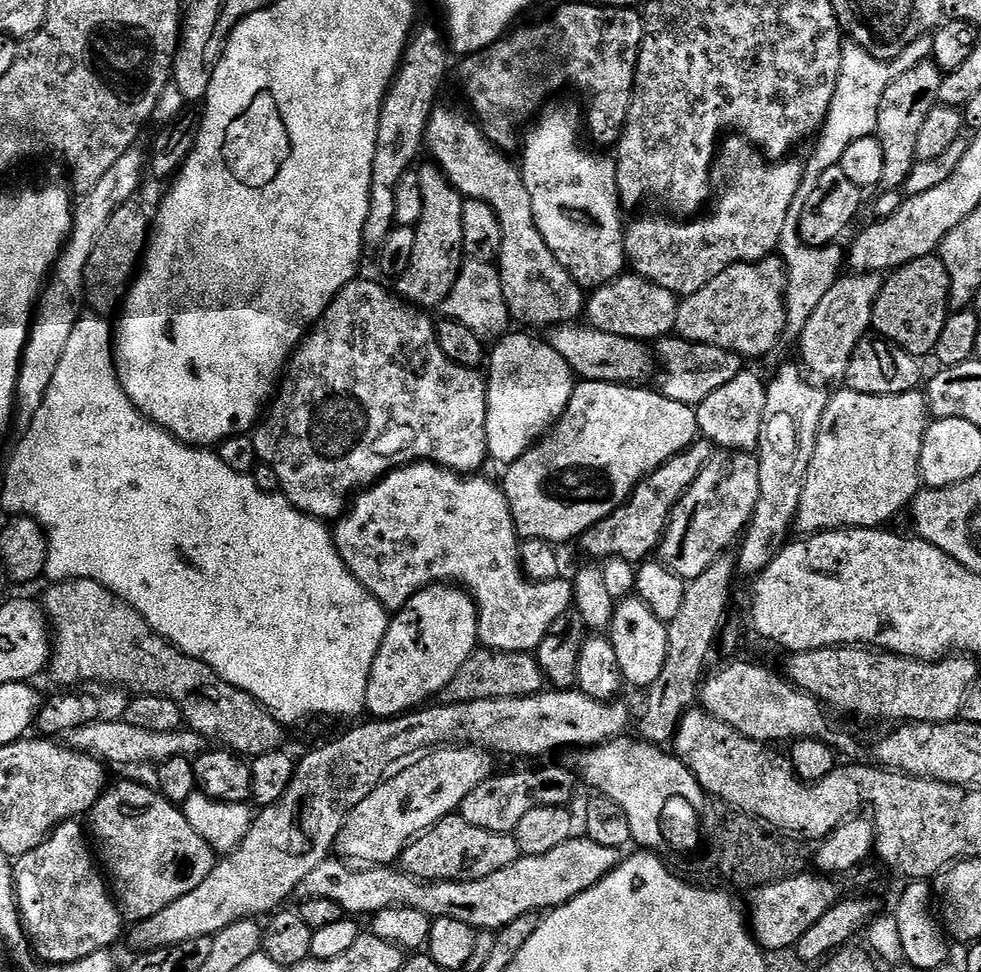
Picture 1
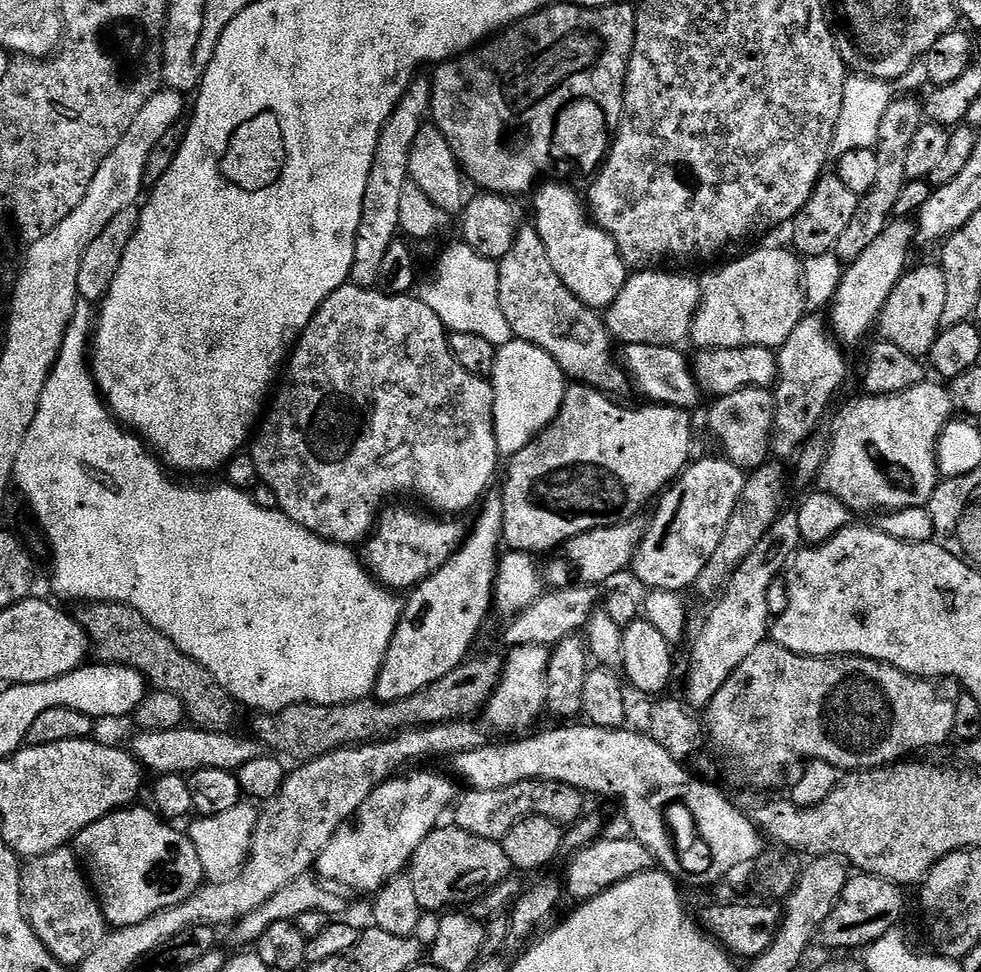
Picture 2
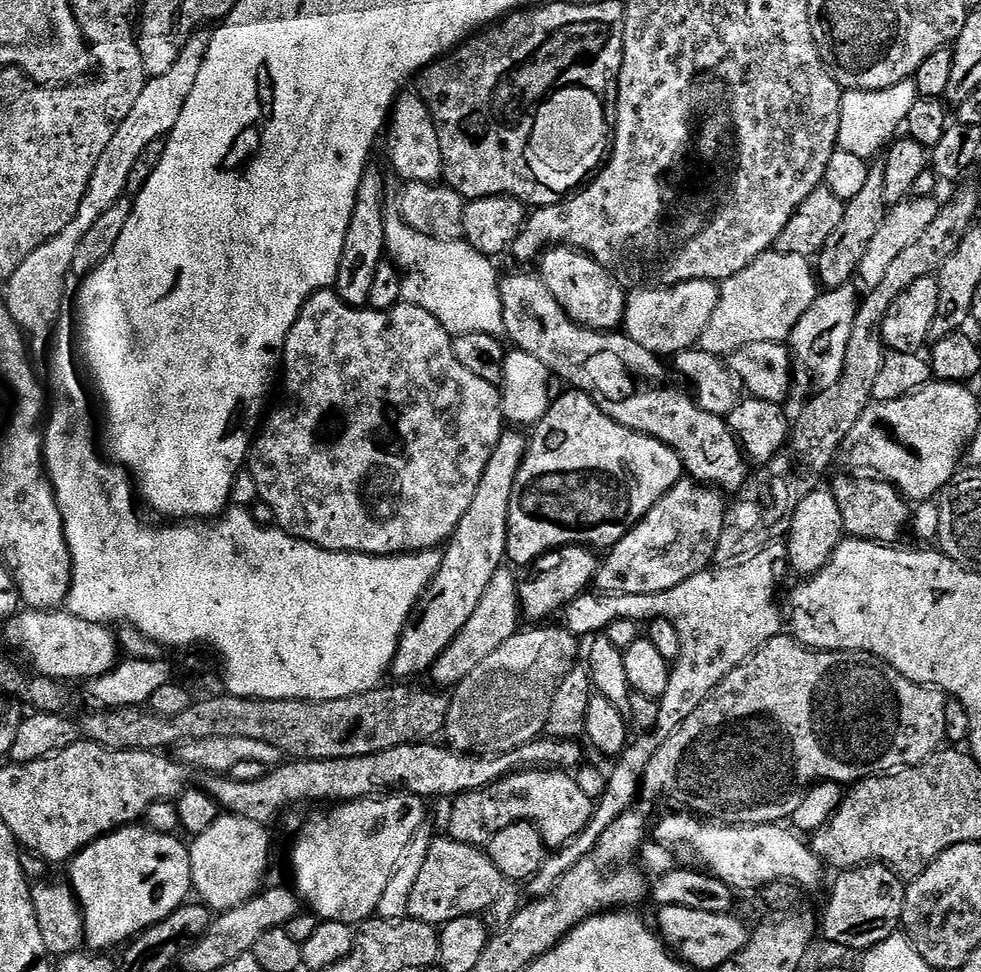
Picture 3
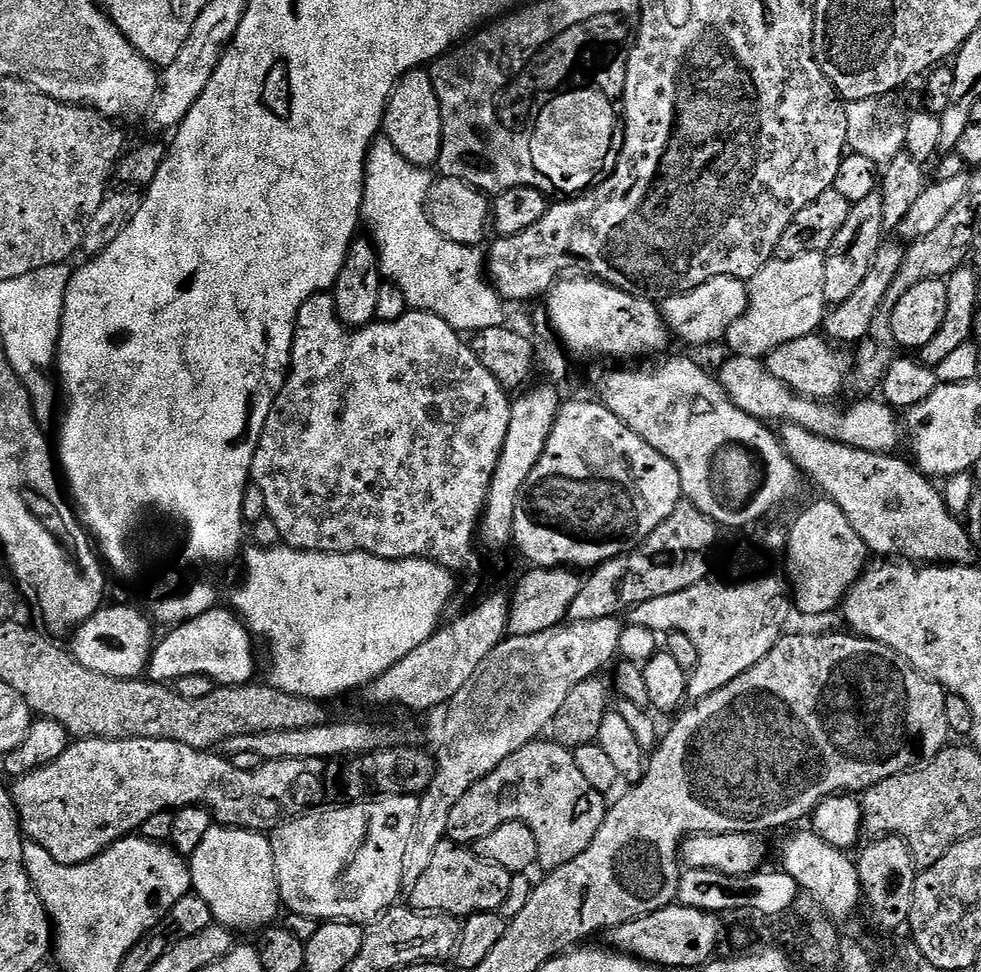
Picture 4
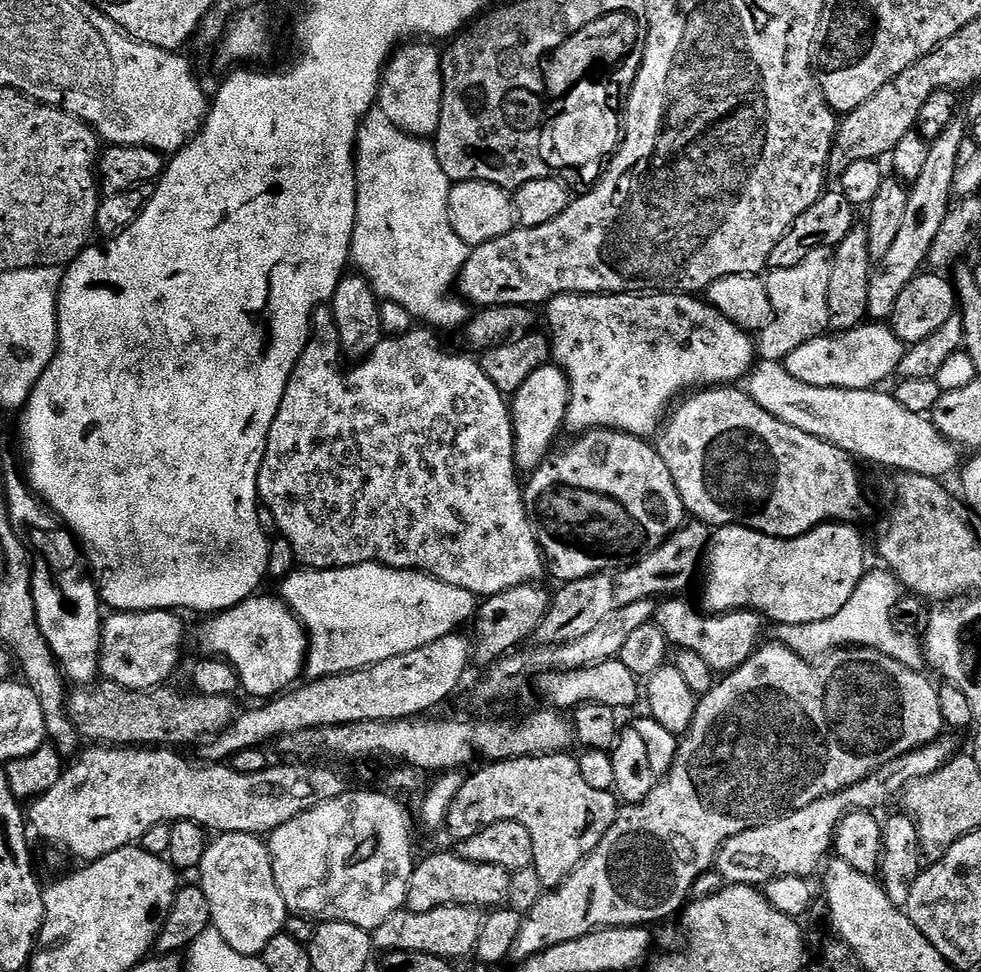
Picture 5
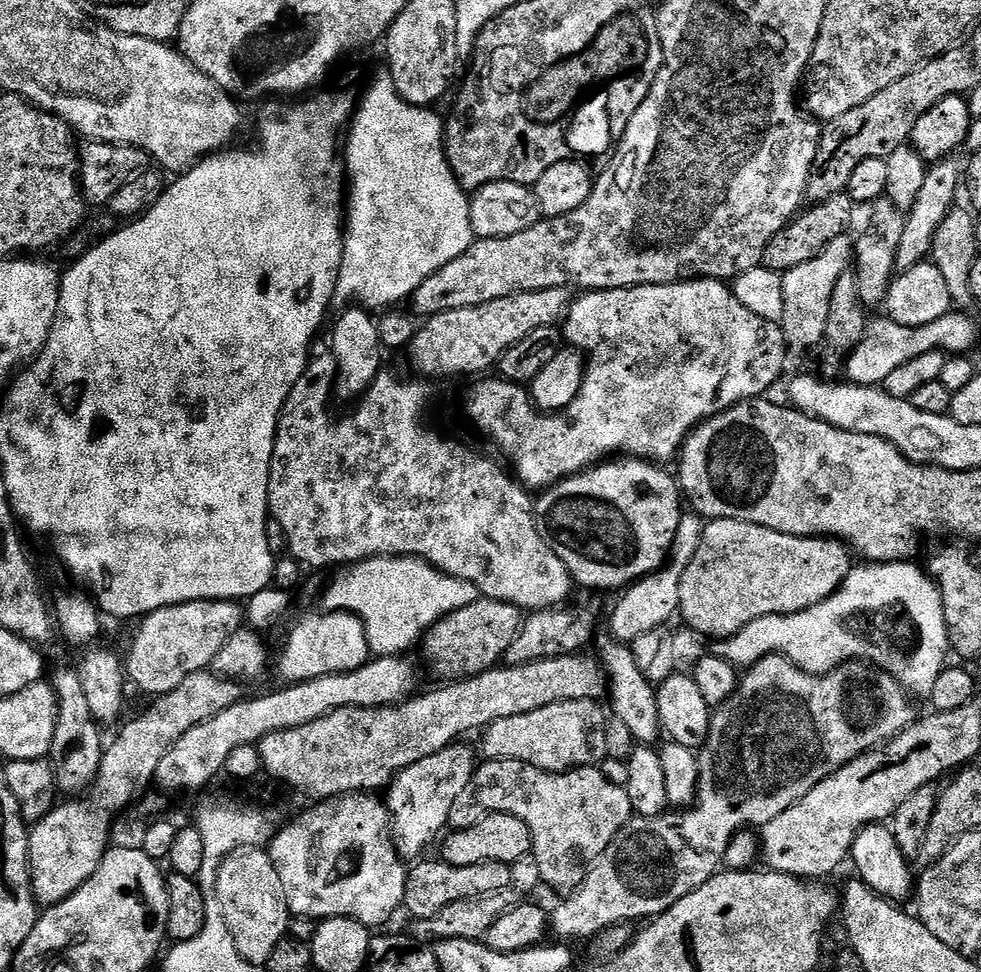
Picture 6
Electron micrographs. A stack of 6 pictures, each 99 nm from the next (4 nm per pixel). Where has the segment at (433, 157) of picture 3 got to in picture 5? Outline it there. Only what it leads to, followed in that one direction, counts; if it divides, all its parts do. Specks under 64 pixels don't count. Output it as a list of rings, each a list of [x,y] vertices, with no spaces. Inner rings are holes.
[[[408,42],[397,47],[384,65],[378,93],[378,111],[408,135],[435,137],[438,122],[442,118],[442,52],[436,48],[439,47],[428,42]]]

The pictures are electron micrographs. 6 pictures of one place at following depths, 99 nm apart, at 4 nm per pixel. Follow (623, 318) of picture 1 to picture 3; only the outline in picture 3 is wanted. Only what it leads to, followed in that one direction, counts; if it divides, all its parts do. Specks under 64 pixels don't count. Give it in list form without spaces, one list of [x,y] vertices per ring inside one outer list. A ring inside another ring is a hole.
[[[691,280],[685,284],[671,286],[644,286],[641,292],[628,296],[628,305],[624,309],[623,331],[642,346],[664,358],[675,357],[676,353],[684,352],[687,348],[699,345],[702,334],[708,329],[712,315],[720,302],[720,289],[714,280]]]

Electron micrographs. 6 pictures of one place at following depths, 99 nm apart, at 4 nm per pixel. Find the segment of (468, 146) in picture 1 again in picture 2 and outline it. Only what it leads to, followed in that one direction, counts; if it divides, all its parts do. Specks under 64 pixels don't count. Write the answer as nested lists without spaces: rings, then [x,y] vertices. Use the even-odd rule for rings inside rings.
[[[521,227],[516,241],[505,256],[499,260],[500,266],[500,301],[502,314],[506,314],[506,322],[510,322],[513,337],[537,344],[564,372],[569,381],[587,384],[589,388],[598,388],[601,392],[617,394],[630,388],[630,377],[619,363],[612,361],[612,347],[614,341],[604,321],[593,309],[586,307],[558,278],[550,258],[546,254],[546,246],[542,238],[536,233],[535,227]]]

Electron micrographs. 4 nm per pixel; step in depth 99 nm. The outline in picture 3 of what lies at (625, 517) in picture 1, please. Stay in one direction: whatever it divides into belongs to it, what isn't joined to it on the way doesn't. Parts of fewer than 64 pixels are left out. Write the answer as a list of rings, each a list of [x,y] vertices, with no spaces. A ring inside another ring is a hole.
[[[567,544],[564,548],[557,548],[555,552],[547,552],[540,557],[538,567],[540,569],[528,581],[520,584],[522,616],[528,622],[548,622],[555,612],[556,615],[563,613],[568,604],[574,602],[574,598],[593,587],[599,577],[602,560],[593,549],[583,544]]]

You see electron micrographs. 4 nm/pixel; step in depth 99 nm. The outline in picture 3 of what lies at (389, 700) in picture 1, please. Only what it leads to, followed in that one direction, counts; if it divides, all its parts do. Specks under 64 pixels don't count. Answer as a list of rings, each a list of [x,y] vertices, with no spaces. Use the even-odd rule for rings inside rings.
[[[505,431],[504,437],[498,442],[486,468],[486,474],[482,474],[482,482],[478,482],[478,494],[474,494],[474,502],[470,502],[470,510],[462,514],[462,522],[458,522],[455,534],[443,549],[440,569],[433,578],[431,586],[424,592],[424,598],[420,601],[418,611],[415,613],[414,622],[409,623],[404,629],[404,635],[400,637],[400,646],[390,669],[393,677],[412,678],[408,676],[420,676],[423,672],[425,675],[432,669],[434,662],[438,662],[440,655],[456,641],[466,622],[470,622],[470,614],[478,610],[478,602],[482,602],[482,594],[486,594],[486,586],[490,586],[494,574],[505,563],[508,554],[510,502],[514,494],[518,470],[522,466],[524,455],[528,453],[529,437],[523,436],[520,432],[523,431]]]

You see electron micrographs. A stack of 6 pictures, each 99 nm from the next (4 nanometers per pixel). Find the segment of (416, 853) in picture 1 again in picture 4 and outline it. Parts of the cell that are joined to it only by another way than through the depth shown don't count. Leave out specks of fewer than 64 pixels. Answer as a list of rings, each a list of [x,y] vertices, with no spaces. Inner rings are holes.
[[[446,838],[434,849],[430,867],[410,889],[410,906],[416,912],[440,913],[455,918],[467,918],[479,912],[499,912],[502,902],[506,902],[506,894],[510,894],[512,878],[513,873],[478,858],[471,847]]]

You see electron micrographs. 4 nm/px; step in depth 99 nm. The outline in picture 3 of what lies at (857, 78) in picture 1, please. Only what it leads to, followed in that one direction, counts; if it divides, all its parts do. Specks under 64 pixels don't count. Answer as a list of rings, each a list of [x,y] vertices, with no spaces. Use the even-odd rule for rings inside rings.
[[[915,79],[903,80],[894,86],[873,92],[845,91],[840,111],[839,147],[845,152],[865,158],[872,158],[875,152],[883,153],[897,139],[896,131],[907,125],[910,110],[919,99],[921,94],[916,88]]]

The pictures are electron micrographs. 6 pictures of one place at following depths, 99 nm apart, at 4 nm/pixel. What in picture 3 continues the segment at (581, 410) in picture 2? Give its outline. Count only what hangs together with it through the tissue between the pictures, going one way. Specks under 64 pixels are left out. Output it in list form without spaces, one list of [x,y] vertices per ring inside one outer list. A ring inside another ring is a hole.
[[[579,390],[564,391],[568,392],[562,393],[561,396],[559,393],[553,399],[552,405],[548,407],[546,415],[540,419],[539,424],[535,425],[533,432],[536,433],[531,433],[528,442],[528,453],[524,455],[524,461],[518,470],[518,478],[510,502],[510,518],[508,519],[507,559],[509,561],[513,560],[513,562],[511,561],[513,565],[528,564],[531,560],[532,563],[539,561],[540,557],[547,554],[547,552],[555,552],[557,548],[564,548],[567,544],[583,544],[593,550],[601,550],[600,548],[604,548],[603,550],[612,549],[679,480],[685,479],[686,476],[684,463],[671,444],[657,439],[654,435],[636,431],[633,428],[628,428],[625,424],[620,424],[615,417],[609,416],[607,411],[586,392]]]

